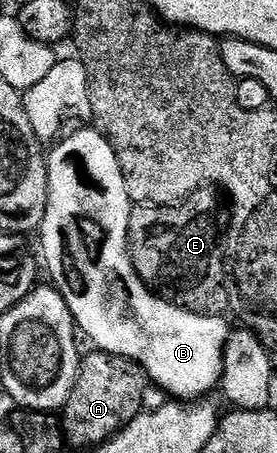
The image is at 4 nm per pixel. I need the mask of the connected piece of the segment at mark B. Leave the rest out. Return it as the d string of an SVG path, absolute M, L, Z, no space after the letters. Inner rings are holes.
M93 127L81 129L69 137L64 136L48 154L47 174L49 175L50 199L46 204L45 219L42 221L42 227L37 230L37 238L43 244L42 264L45 266L45 273L51 276L50 284L59 290L59 294L65 299L69 311L75 317L76 326L92 341L96 350L128 357L130 361L135 361L146 371L148 378L155 381L164 389L165 392L171 393L175 399L203 399L208 396L207 393L211 388L220 384L223 375L223 352L227 336L233 332L232 326L227 326L226 316L211 316L209 314L195 314L193 311L182 309L173 303L166 301L165 298L159 297L158 294L151 292L147 284L137 275L137 271L131 262L131 253L127 250L127 236L129 235L129 215L132 211L129 193L125 188L124 172L121 171L120 161L117 159L116 152L113 151L112 145L106 136Z

